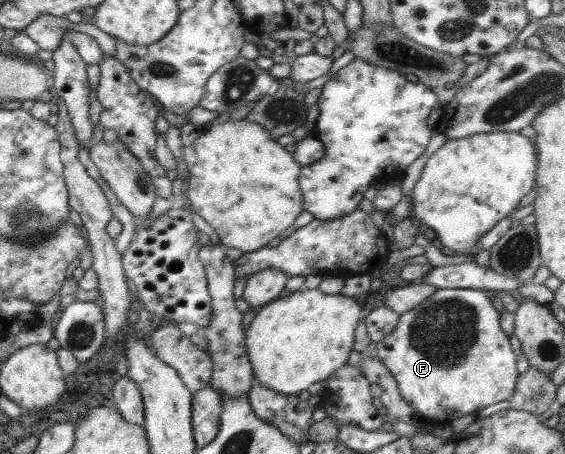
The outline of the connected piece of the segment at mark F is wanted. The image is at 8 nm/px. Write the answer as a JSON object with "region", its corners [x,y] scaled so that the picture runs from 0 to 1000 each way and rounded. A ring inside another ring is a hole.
{"region":[[[773,637],[743,672],[708,692],[697,729],[665,753],[665,786],[690,815],[715,883],[772,938],[827,925],[839,905],[903,879],[915,830],[913,789],[901,740],[885,722],[887,692],[848,637]]]}

